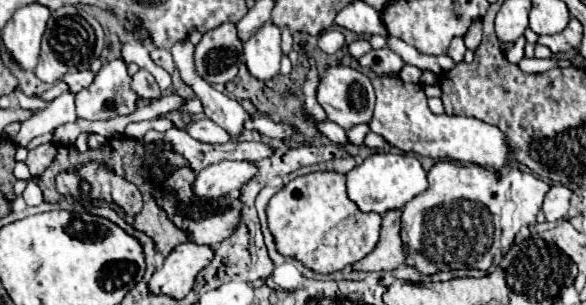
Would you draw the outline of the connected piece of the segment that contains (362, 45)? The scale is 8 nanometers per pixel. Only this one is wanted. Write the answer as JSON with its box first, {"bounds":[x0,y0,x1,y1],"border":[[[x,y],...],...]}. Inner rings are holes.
{"bounds":[348,40,372,59],"border":[[[358,40],[358,42],[354,42],[354,44],[350,44],[348,46],[348,54],[356,59],[358,59],[360,56],[363,56],[371,50],[372,47],[367,40]]]}

